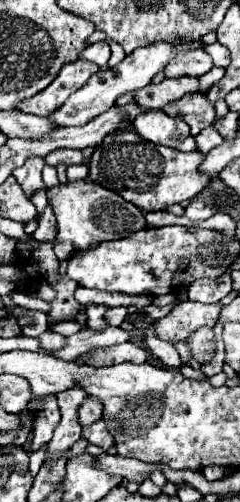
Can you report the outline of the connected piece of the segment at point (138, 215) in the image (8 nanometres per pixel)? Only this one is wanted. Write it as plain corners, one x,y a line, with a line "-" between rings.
90,179
60,183
48,189
46,195
58,221
58,241
72,241
80,251
88,249
94,239
122,239
146,227
144,213
136,205
124,201
118,193
112,193
110,189
104,189

